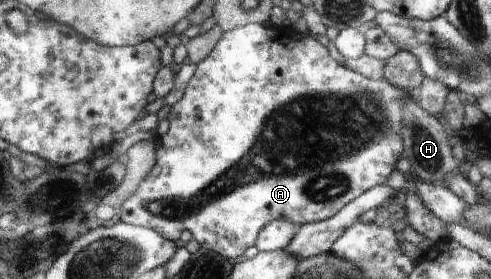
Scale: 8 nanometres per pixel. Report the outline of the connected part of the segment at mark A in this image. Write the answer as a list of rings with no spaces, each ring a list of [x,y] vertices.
[[[248,24],[243,27],[224,28],[215,48],[197,65],[195,74],[187,83],[183,97],[172,105],[168,117],[169,131],[159,136],[156,141],[156,163],[149,171],[149,175],[141,181],[141,185],[137,185],[137,189],[129,193],[129,197],[120,203],[120,222],[153,229],[173,242],[180,239],[182,231],[189,231],[200,248],[215,251],[227,260],[236,262],[243,258],[247,248],[255,244],[258,234],[270,225],[271,221],[287,219],[299,227],[327,220],[346,208],[351,201],[355,200],[355,197],[360,197],[369,189],[385,183],[389,175],[397,169],[399,155],[403,153],[401,109],[405,107],[407,101],[409,101],[409,95],[403,93],[403,89],[393,87],[391,83],[385,81],[385,78],[367,79],[362,74],[337,64],[322,40],[310,34],[301,35],[292,28],[291,24],[286,27]]]

